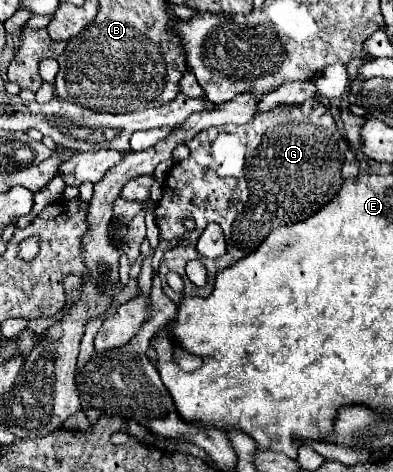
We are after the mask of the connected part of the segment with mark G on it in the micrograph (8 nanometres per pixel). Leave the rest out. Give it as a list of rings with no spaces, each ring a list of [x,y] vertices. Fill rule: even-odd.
[[[312,98],[306,100],[304,104],[298,104],[298,106],[282,106],[282,108],[276,108],[272,112],[258,112],[248,124],[242,124],[242,126],[214,126],[214,128],[202,130],[196,138],[192,138],[188,142],[188,148],[190,148],[190,156],[186,160],[182,160],[182,162],[176,162],[170,168],[168,178],[164,182],[164,196],[156,206],[156,222],[158,222],[162,238],[166,242],[170,242],[176,236],[184,236],[186,238],[186,246],[170,246],[164,252],[164,258],[162,258],[160,270],[158,270],[164,294],[170,300],[174,300],[176,304],[180,302],[182,296],[188,296],[188,294],[190,296],[208,296],[212,292],[212,288],[214,288],[214,276],[216,276],[218,270],[224,270],[224,268],[232,266],[234,262],[238,262],[240,258],[244,258],[250,252],[254,252],[274,228],[306,220],[306,216],[304,216],[304,200],[294,198],[294,194],[298,194],[302,190],[304,192],[318,190],[318,200],[328,202],[340,192],[342,184],[348,178],[358,176],[358,158],[350,150],[346,138],[340,134],[330,108],[324,106],[322,102],[312,100]],[[184,218],[192,218],[196,228],[188,230],[182,224]],[[210,222],[220,224],[222,230],[224,230],[226,246],[228,246],[224,258],[210,260],[210,258],[204,258],[196,250],[196,242],[198,242],[200,234],[204,232],[204,228]],[[188,260],[204,262],[204,266],[208,270],[208,282],[202,288],[194,286],[188,280],[188,276],[184,272],[184,266],[186,266]],[[170,270],[174,270],[174,272],[178,272],[182,276],[182,280],[184,280],[184,290],[182,292],[174,292],[168,286],[166,274]]]

